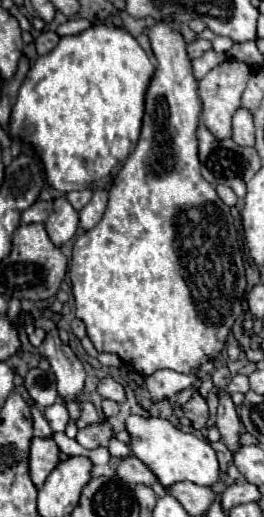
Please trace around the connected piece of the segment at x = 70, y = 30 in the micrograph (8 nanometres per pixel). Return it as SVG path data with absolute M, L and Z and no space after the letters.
M74 18L74 20L70 20L70 22L62 24L62 26L58 26L56 34L58 34L60 38L64 38L64 36L76 36L76 34L88 30L90 26L92 26L92 24L90 24L88 20L84 20L84 18Z

